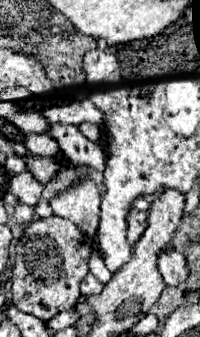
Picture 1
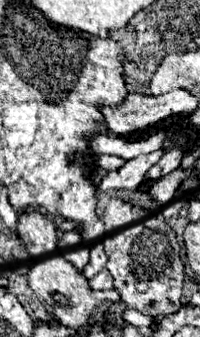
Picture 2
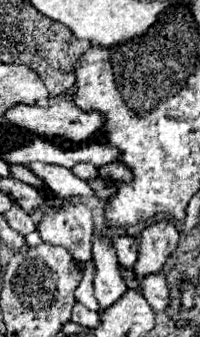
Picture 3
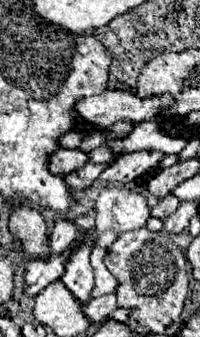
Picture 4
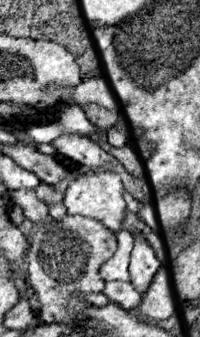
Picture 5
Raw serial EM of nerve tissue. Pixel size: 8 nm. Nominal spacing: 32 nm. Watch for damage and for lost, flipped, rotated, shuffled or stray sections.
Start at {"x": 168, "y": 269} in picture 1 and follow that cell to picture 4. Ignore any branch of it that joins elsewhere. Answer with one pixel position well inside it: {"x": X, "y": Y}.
{"x": 40, "y": 273}

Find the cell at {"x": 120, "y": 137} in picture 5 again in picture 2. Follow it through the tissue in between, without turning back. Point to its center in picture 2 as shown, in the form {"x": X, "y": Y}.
{"x": 110, "y": 163}

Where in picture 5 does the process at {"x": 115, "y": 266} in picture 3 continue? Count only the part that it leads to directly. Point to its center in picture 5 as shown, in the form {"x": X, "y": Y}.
{"x": 144, "y": 264}

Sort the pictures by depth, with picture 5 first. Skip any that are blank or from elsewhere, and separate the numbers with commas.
5, 4, 3, 2, 1

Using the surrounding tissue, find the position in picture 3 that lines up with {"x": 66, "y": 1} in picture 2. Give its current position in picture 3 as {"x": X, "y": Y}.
{"x": 131, "y": 16}

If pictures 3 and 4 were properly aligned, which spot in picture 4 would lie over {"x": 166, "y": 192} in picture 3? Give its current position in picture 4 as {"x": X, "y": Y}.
{"x": 20, "y": 181}

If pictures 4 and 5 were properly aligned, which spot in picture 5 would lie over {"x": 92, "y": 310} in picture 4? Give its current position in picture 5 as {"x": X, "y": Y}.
{"x": 131, "y": 294}

